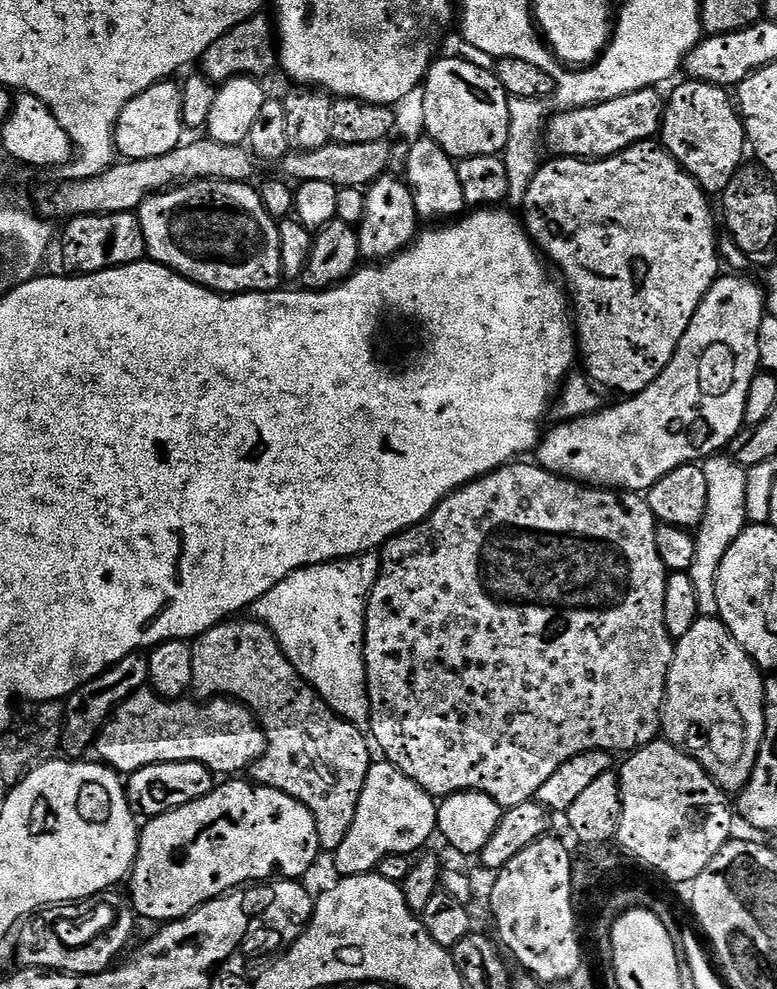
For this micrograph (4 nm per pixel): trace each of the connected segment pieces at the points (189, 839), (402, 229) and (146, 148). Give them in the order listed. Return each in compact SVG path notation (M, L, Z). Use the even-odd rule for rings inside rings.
M232 778L229 784L217 783L210 794L206 794L206 798L198 798L194 802L190 802L186 806L182 806L173 812L167 812L161 816L151 817L147 821L148 825L143 825L140 833L140 849L136 855L136 865L132 867L130 879L127 881L126 888L129 888L132 907L136 910L137 917L148 920L160 920L159 922L171 922L180 920L184 916L188 916L197 908L202 907L206 902L217 900L219 896L225 895L233 890L239 889L241 886L251 885L253 882L264 882L269 878L283 878L286 880L299 881L300 876L304 876L316 864L316 859L322 856L320 839L318 838L318 830L314 818L310 814L310 810L306 810L306 806L302 806L302 802L298 802L294 798L290 798L286 794L282 794L273 788L261 788L255 782L249 782L244 778Z
M385 174L369 184L366 198L366 214L360 220L360 254L365 261L383 262L400 255L415 241L422 228L422 221L414 206L412 189L401 177Z
M161 82L150 86L126 102L116 123L116 151L124 160L162 158L162 154L170 154L170 150L179 148L185 139L181 85L172 83L176 82Z

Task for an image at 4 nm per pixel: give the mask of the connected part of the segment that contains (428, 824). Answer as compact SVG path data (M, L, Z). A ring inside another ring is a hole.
M387 762L373 763L366 774L362 798L358 798L358 814L350 825L350 834L334 853L341 877L363 876L379 869L387 856L412 856L437 831L437 801L418 782Z

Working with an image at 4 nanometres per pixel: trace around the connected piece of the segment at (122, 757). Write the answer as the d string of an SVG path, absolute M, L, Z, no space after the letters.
M151 690L135 692L106 721L94 752L109 768L121 774L162 762L198 762L213 774L247 773L268 749L264 729L252 709L231 698L213 698L196 704L190 701L188 698L166 700Z

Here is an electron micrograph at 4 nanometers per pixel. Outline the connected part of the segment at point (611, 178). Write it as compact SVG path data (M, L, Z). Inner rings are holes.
M655 139L644 140L641 144L630 146L618 155L607 156L604 160L575 160L572 156L565 156L552 158L549 161L549 164L548 161L541 163L530 182L528 191L522 197L524 203L522 223L528 230L528 237L546 257L547 263L553 269L561 268L564 271L562 280L566 285L571 307L574 309L578 356L582 361L583 371L588 379L599 385L601 389L613 388L616 392L624 392L620 394L635 394L646 390L674 358L678 342L682 342L702 298L722 272L722 257L718 251L718 231L716 232L718 216L717 213L716 216L712 213L712 208L708 205L709 193L705 192L698 181L664 149L663 143Z

